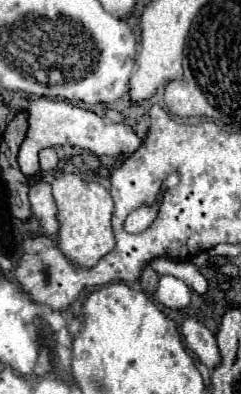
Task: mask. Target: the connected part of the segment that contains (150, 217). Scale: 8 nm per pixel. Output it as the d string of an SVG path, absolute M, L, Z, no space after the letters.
M150 205L150 207L140 207L136 211L132 211L126 221L124 221L124 229L128 233L140 233L144 231L156 217L156 205Z

